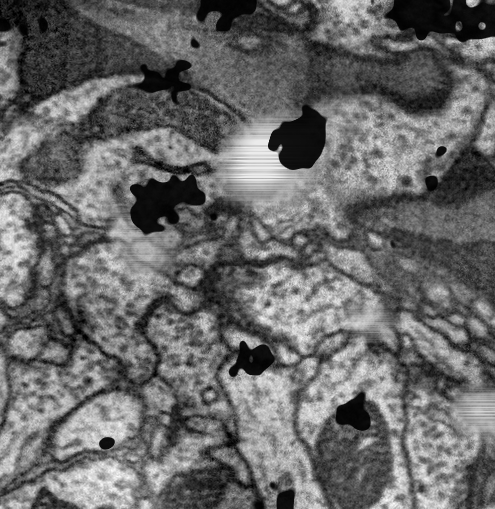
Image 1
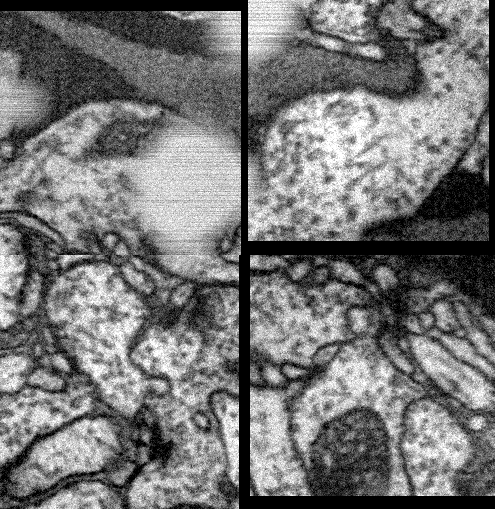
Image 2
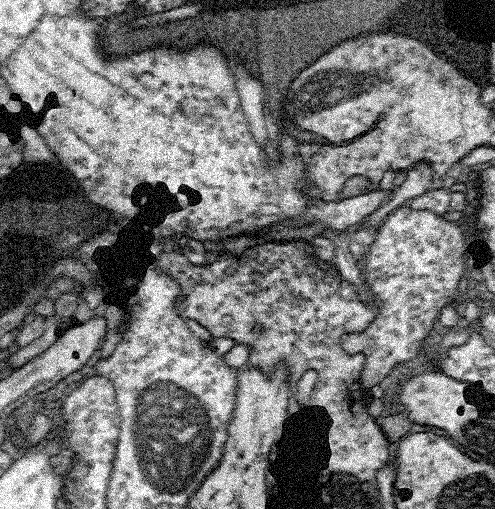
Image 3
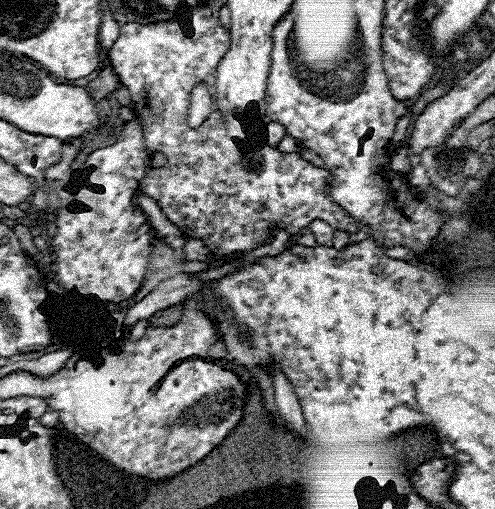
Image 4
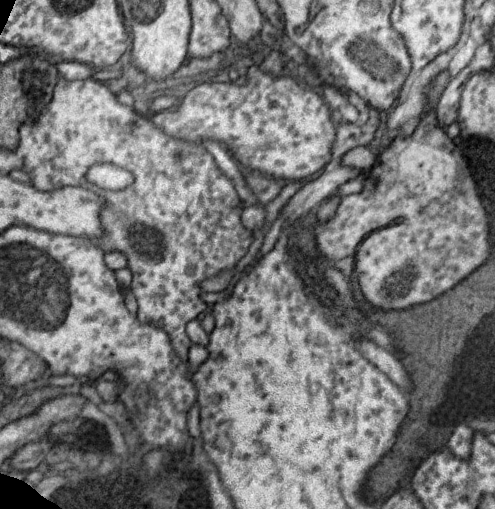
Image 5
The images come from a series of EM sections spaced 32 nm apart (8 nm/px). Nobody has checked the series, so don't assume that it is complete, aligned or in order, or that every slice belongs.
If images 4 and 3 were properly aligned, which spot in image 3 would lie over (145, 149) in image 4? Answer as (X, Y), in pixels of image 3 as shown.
(363, 354)

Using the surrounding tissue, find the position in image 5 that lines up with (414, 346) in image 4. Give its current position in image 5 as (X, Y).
(278, 455)

